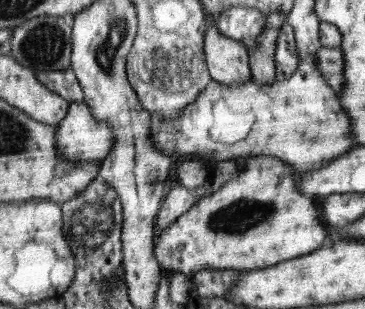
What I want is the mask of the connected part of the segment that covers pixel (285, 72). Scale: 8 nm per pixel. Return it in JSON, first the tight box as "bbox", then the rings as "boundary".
{"bbox":[275,23,302,80],"boundary":[[[285,23],[277,37],[275,49],[275,80],[285,80],[293,75],[302,60],[300,43],[295,41],[293,27]]]}

